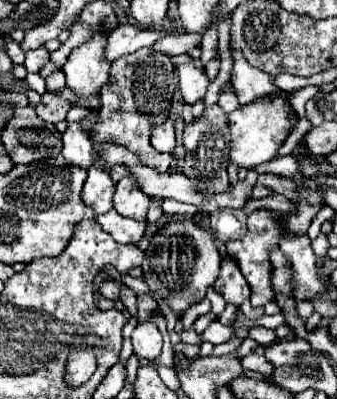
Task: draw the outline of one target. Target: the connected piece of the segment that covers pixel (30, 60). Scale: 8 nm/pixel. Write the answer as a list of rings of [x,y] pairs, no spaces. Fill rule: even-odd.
[[[45,46],[41,48],[35,48],[35,50],[29,50],[25,54],[25,68],[27,72],[41,72],[41,68],[49,62],[49,52]]]

